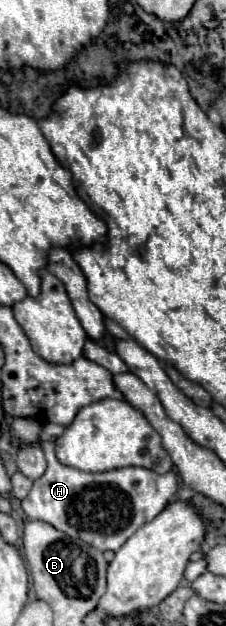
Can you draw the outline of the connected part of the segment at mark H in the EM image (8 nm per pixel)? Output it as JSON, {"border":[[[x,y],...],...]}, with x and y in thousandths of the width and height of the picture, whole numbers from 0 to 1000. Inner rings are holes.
{"border":[[[239,703],[186,709],[212,748],[150,770],[97,812],[133,831],[186,831],[248,847],[345,859],[434,879],[522,879],[619,840],[690,827],[779,789],[779,757],[690,757],[655,748],[513,748],[451,757],[363,754],[248,735]]]}

